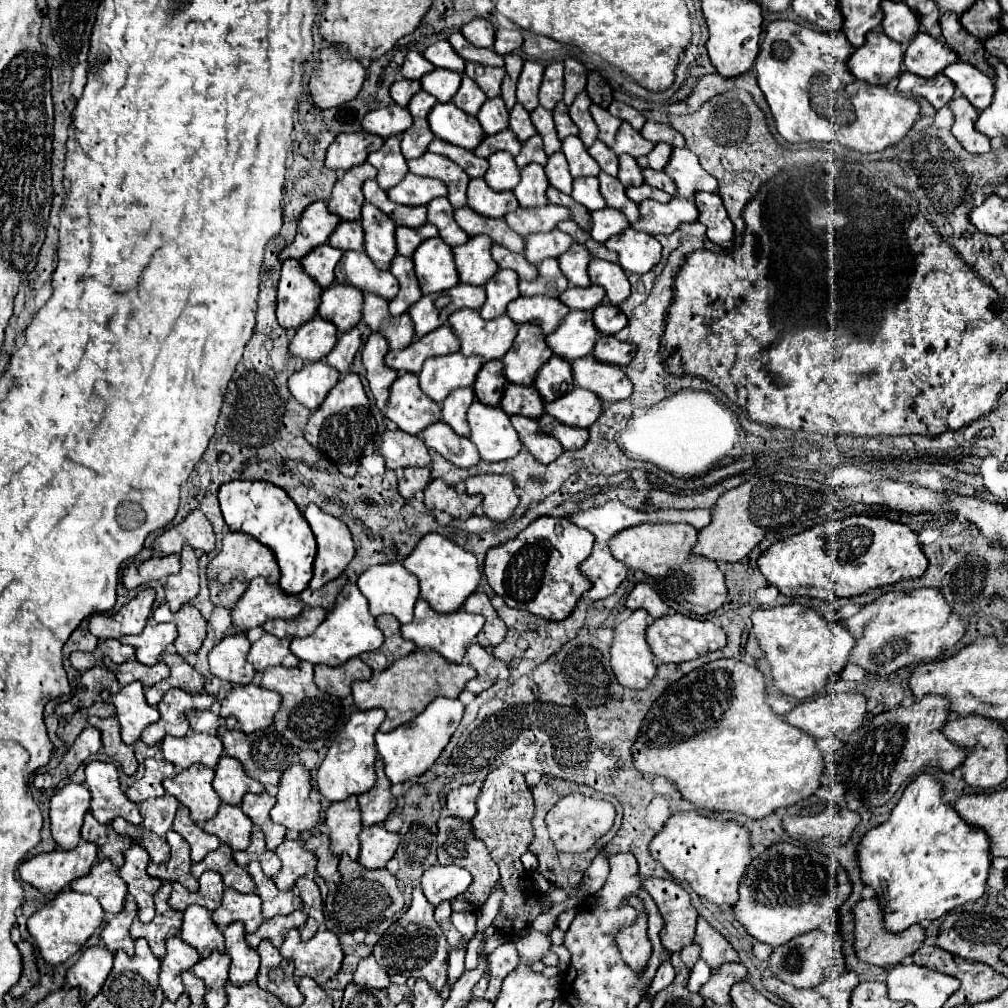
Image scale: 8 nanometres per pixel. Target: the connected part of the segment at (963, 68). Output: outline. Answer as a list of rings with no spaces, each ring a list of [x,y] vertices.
[[[957,61],[949,67],[945,67],[943,71],[953,83],[955,87],[971,101],[971,105],[975,105],[979,111],[983,111],[985,107],[991,105],[991,97],[993,97],[993,81],[983,75],[981,71],[977,71],[973,65]]]

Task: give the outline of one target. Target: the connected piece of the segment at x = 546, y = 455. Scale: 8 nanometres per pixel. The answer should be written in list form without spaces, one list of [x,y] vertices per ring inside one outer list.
[[[513,415],[511,423],[519,431],[519,439],[523,441],[523,445],[533,453],[533,457],[539,463],[551,463],[563,453],[561,443],[557,443],[557,439],[553,439],[551,435],[545,435],[539,429],[535,419],[529,419],[523,415]]]

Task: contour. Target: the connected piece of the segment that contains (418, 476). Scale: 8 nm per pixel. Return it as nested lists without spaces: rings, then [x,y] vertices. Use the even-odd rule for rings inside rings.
[[[407,467],[403,469],[401,477],[399,477],[399,493],[405,499],[415,497],[419,491],[423,491],[423,487],[431,481],[431,471],[429,467],[421,469],[421,467]]]

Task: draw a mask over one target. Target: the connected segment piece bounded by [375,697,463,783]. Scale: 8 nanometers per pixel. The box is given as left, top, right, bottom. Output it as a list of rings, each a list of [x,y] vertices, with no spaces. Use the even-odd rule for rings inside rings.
[[[437,697],[421,715],[417,715],[409,723],[403,723],[401,727],[389,733],[379,731],[375,735],[375,741],[377,741],[377,751],[385,763],[385,775],[389,777],[389,781],[403,783],[411,777],[423,775],[437,761],[441,751],[449,743],[461,717],[463,717],[463,703],[459,699]]]

